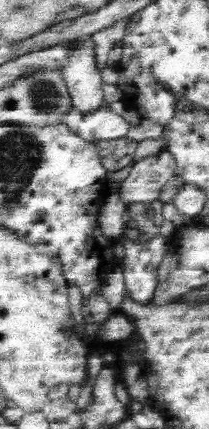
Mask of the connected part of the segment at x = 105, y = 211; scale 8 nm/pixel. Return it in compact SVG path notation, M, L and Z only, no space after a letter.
M117 188L104 198L96 216L96 222L104 237L118 240L123 234L123 229L127 225L122 220L122 216L126 213L125 208L126 205L122 205L122 200L118 197Z

